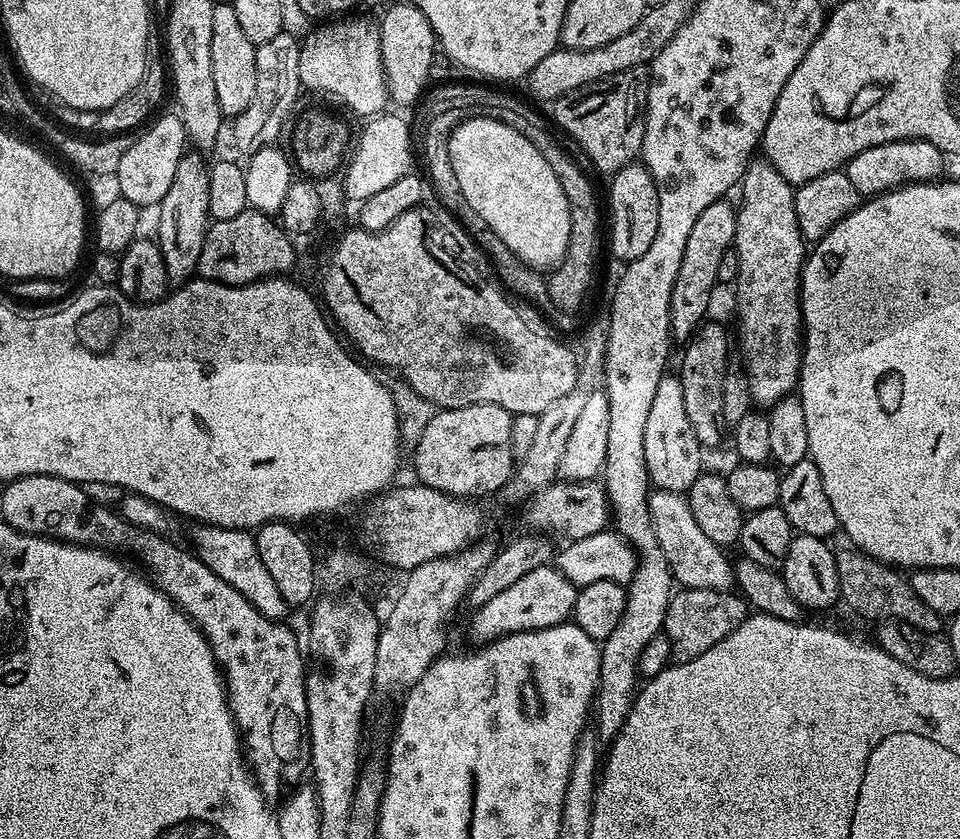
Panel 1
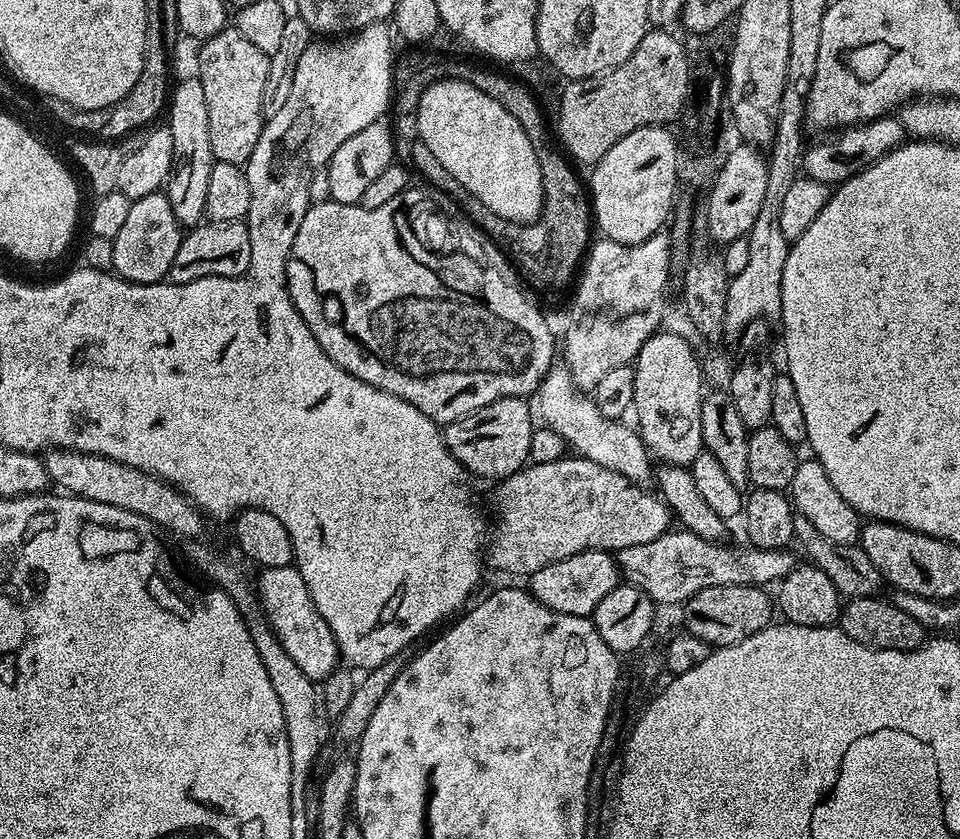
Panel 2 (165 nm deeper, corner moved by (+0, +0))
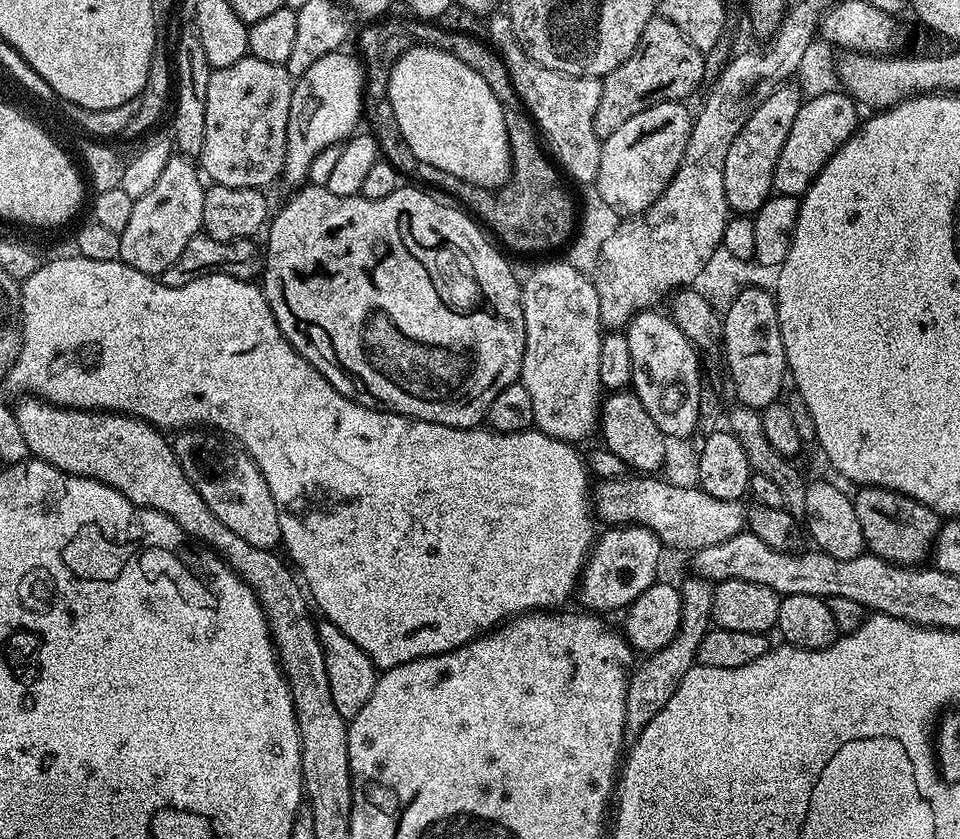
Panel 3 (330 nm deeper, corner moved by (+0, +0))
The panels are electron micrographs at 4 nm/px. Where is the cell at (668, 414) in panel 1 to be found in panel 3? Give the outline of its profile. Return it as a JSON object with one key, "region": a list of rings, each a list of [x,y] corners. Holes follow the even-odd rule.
{"region":[[[660,310],[639,312],[626,326],[626,335],[630,342],[630,358],[632,359],[631,391],[646,406],[646,414],[654,418],[654,426],[662,430],[665,437],[691,437],[698,426],[700,390],[700,360],[697,349],[682,334],[682,330],[672,321],[671,315],[660,313]]]}

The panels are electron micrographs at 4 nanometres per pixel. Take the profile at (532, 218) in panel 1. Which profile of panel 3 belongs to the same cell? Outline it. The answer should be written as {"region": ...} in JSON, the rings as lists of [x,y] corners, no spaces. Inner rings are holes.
{"region":[[[413,46],[397,58],[386,83],[386,98],[394,108],[397,130],[418,160],[454,174],[454,178],[483,188],[499,188],[512,175],[512,155],[503,106],[481,74],[444,49]]]}

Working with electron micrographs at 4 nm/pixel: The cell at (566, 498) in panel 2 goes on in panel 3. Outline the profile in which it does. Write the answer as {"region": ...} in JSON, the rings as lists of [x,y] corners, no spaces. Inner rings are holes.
{"region":[[[625,474],[619,480],[600,480],[597,485],[594,512],[605,525],[641,524],[657,536],[665,549],[694,554],[706,546],[718,546],[718,542],[726,542],[746,528],[746,508],[741,501],[710,498],[698,486],[674,486],[652,474]]]}

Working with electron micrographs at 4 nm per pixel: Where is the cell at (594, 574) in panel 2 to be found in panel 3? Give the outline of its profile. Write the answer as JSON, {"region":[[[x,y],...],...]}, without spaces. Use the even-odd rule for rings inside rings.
{"region":[[[641,524],[605,527],[592,545],[578,584],[578,600],[580,596],[581,602],[585,604],[581,605],[596,614],[612,612],[615,608],[627,609],[628,605],[636,601],[638,594],[657,583],[655,571],[661,549],[657,536]]]}

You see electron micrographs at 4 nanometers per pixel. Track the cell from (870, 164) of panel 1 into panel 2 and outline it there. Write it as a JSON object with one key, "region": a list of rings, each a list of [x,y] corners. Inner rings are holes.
{"region":[[[885,114],[867,124],[844,126],[835,134],[828,134],[825,140],[817,144],[809,143],[804,149],[803,175],[810,180],[817,180],[829,186],[844,184],[854,174],[878,162],[889,152],[905,143],[906,133],[899,115]]]}

